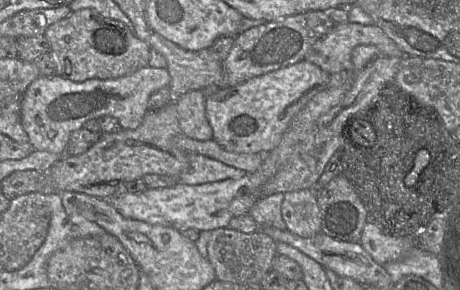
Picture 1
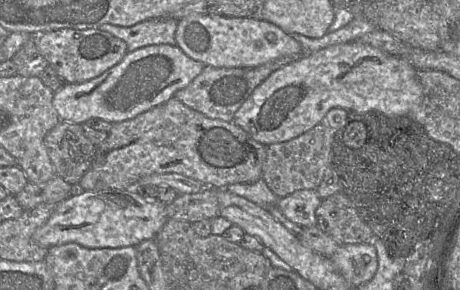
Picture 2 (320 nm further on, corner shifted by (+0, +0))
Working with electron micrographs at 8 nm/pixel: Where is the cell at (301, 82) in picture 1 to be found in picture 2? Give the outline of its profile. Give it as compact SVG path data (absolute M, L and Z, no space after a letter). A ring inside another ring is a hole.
M359 41L329 46L289 63L269 75L234 115L233 122L257 142L269 146L289 141L322 122L332 108L407 115L423 101L416 69L404 58Z

